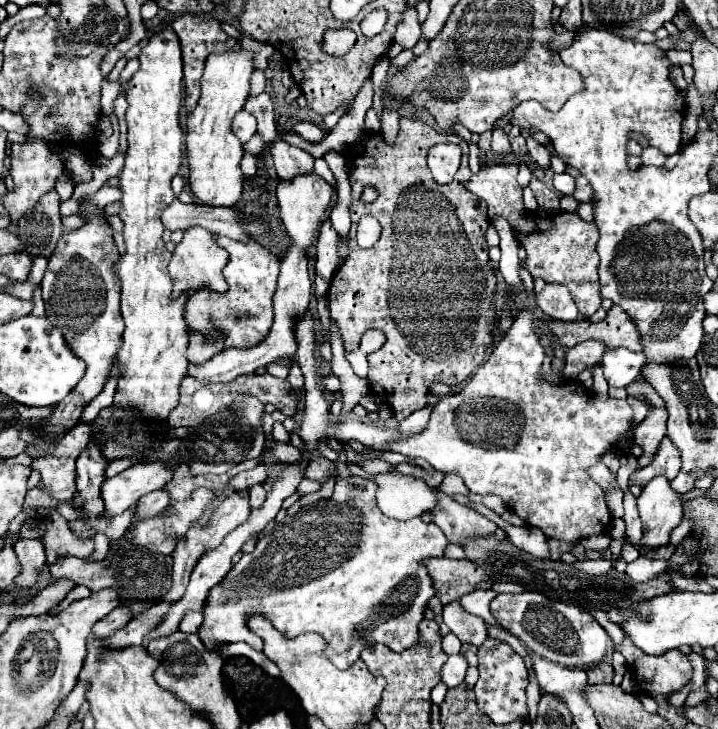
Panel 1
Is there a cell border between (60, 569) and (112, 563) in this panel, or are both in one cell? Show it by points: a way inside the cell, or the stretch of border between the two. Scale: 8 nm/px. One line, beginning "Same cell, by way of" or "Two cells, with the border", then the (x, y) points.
Same cell, by way of (90, 569)

